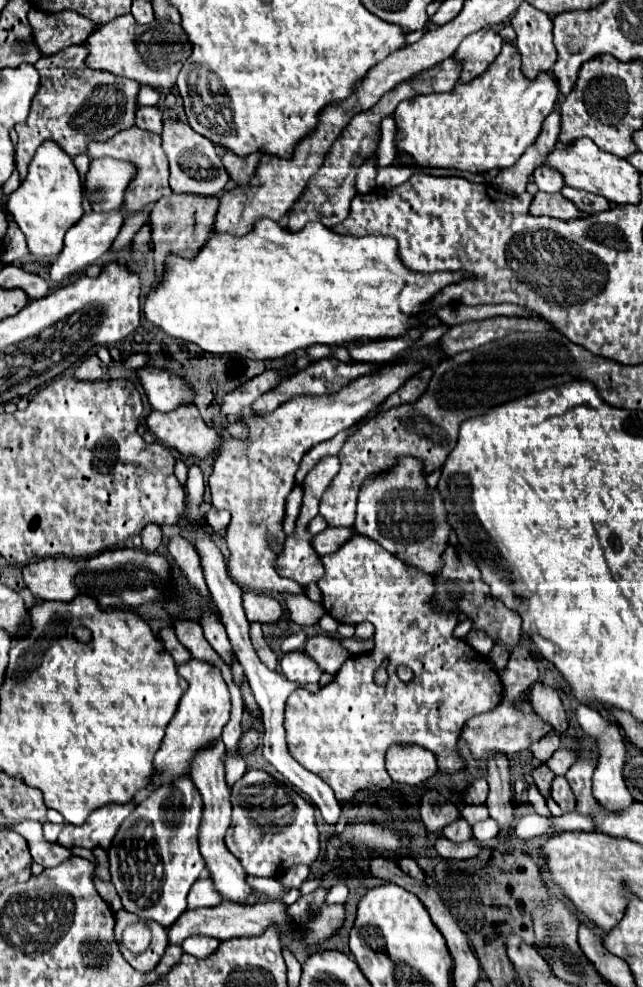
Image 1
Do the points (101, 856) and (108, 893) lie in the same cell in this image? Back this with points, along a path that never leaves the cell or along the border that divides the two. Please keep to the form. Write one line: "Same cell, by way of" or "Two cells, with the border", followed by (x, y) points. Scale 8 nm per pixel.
Two cells, with the border (95, 872), (96, 876), (98, 876), (98, 878), (100, 878), (102, 882), (111, 882)

